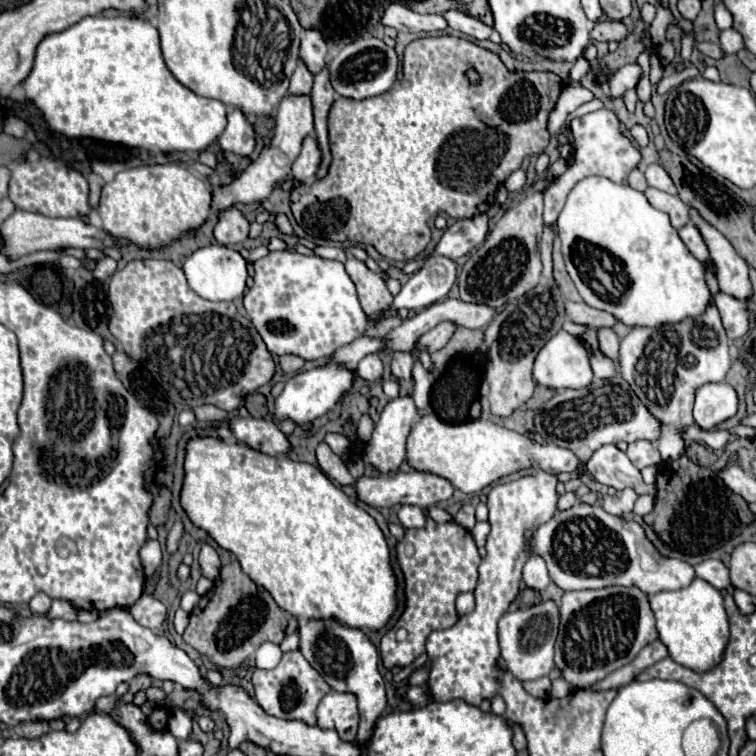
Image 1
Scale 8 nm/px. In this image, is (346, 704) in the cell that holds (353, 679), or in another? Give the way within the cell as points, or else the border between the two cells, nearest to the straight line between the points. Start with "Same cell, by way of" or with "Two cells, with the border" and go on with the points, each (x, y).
Two cells, with the border (332, 689), (336, 690), (337, 692), (354, 694), (356, 696), (356, 699), (358, 700), (360, 724), (355, 741)

